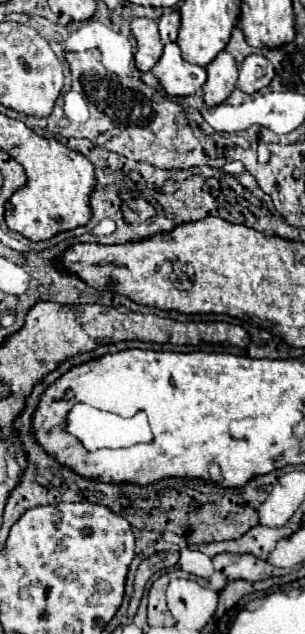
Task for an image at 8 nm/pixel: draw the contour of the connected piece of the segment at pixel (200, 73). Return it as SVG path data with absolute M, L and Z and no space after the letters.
M167 44L163 56L151 68L169 96L189 96L201 90L207 80L205 68L183 60L177 44Z

